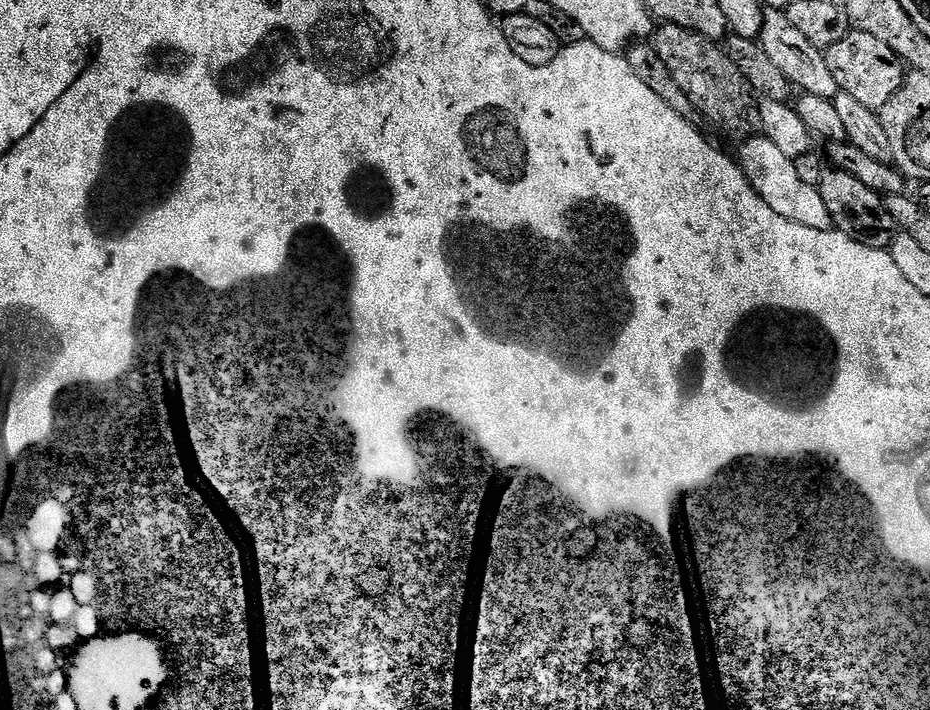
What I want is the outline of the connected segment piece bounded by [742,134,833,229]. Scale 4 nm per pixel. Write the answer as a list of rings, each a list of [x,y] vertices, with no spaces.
[[[757,134],[749,142],[748,161],[743,161],[742,167],[754,191],[764,199],[766,206],[770,206],[770,210],[774,210],[774,214],[811,228],[833,227],[826,202],[822,202],[820,197],[819,187],[815,183],[807,184],[796,169],[797,161],[786,158],[786,154],[782,154],[782,150],[778,150],[778,146],[774,146],[774,142],[770,142],[767,136]]]

